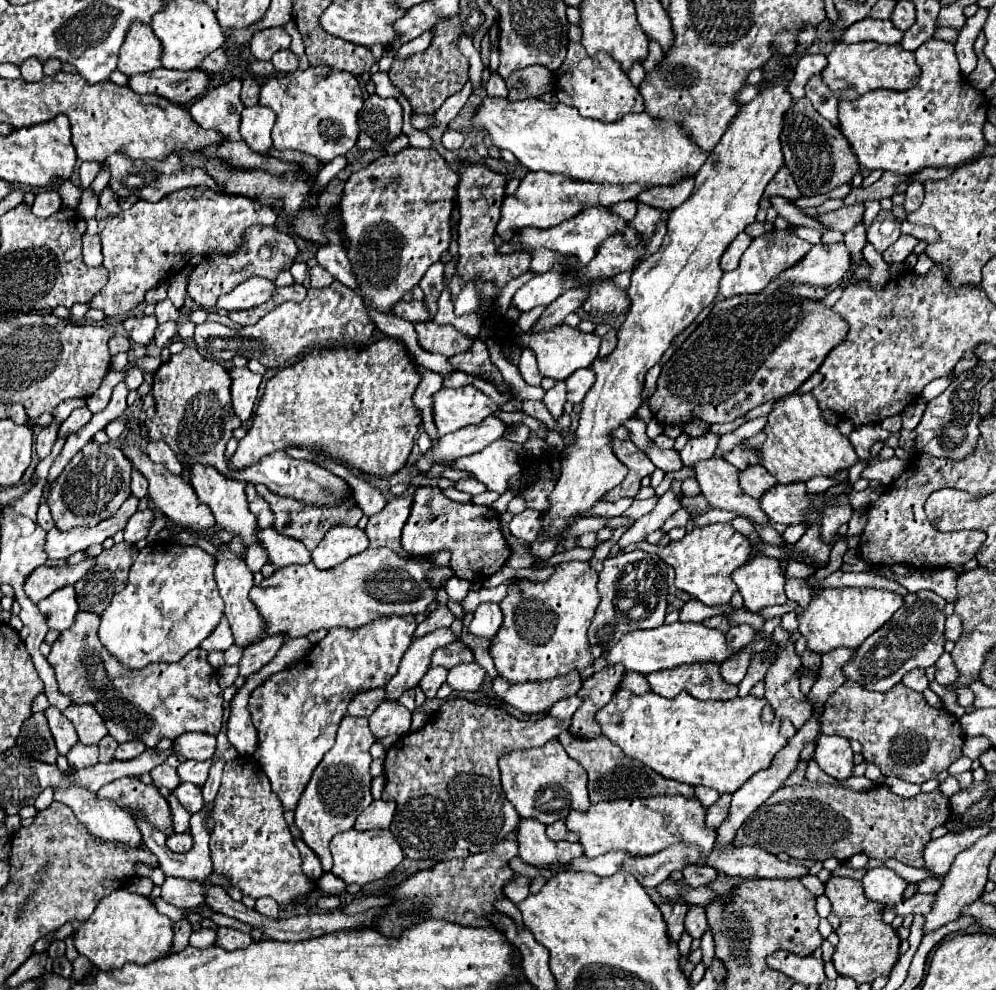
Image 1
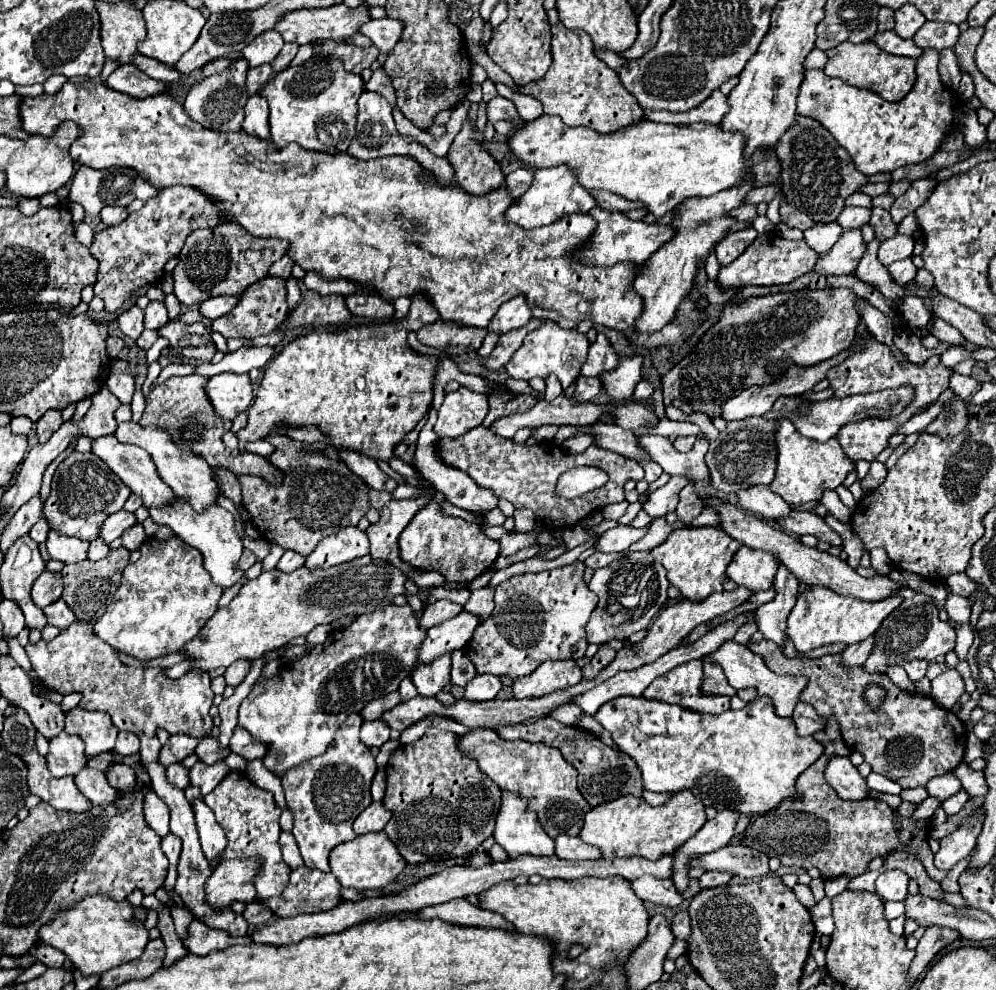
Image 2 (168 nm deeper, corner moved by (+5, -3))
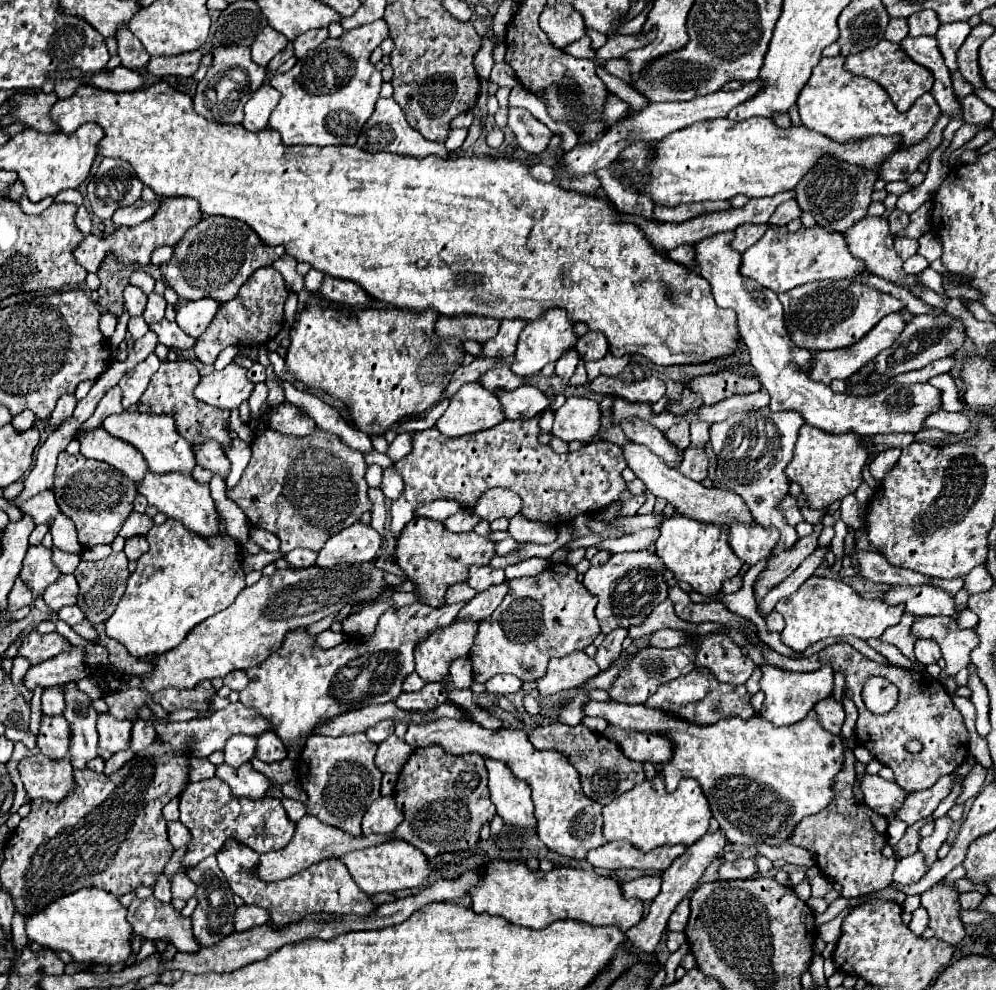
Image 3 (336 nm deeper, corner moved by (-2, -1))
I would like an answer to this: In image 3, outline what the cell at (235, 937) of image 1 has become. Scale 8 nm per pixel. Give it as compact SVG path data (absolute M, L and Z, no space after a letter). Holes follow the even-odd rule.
M155 897L137 899L129 905L127 921L133 931L151 941L171 941L181 953L201 951L199 943L193 939L193 927L189 917L181 917L173 905L159 903Z

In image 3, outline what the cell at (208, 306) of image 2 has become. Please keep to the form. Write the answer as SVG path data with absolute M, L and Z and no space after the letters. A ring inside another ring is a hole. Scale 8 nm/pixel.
M199 299L187 301L177 309L177 323L187 331L191 337L199 337L207 325L211 323L213 315L217 315L221 303L215 299Z

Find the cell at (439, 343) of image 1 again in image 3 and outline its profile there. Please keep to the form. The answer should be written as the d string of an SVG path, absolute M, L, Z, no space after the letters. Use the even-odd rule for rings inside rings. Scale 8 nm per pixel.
M439 317L435 323L435 333L439 337L457 337L459 341L477 341L485 343L487 339L495 337L499 331L497 319L485 319L485 317Z

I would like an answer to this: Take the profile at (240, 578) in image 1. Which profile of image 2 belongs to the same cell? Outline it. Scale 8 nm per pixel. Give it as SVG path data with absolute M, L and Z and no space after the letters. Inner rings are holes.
M176 497L172 505L150 507L150 517L158 525L168 525L182 541L196 547L204 555L204 567L212 575L212 581L224 589L232 587L236 581L244 579L244 573L236 567L242 555L242 541L234 529L234 515L218 505L208 505L204 511L194 511L184 497Z

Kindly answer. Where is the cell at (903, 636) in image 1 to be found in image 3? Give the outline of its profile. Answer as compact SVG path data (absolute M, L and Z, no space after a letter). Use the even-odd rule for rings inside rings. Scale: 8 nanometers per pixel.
M915 617L915 623L911 625L911 635L915 635L917 639L931 639L941 647L947 667L941 671L940 677L955 676L963 667L967 667L969 653L979 645L975 631L961 629L953 617Z

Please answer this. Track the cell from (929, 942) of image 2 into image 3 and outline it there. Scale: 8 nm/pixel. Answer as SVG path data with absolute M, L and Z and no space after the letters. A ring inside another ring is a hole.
M933 885L921 895L921 905L929 913L929 927L937 939L957 945L965 937L965 925L959 919L957 889L953 885Z

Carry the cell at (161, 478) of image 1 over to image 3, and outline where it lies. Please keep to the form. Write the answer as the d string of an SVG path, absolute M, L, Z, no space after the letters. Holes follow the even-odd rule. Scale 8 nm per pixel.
M103 427L81 433L79 443L81 443L81 453L85 457L113 465L135 483L141 483L149 471L147 461L143 461L139 451L135 451L135 447L123 443L121 439L115 439L113 435L107 435Z

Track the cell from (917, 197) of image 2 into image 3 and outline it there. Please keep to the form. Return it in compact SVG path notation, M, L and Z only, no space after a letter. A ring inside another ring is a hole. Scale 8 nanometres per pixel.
M893 209L889 215L889 227L891 227L891 235L901 233L905 227L909 225L909 215L901 209Z

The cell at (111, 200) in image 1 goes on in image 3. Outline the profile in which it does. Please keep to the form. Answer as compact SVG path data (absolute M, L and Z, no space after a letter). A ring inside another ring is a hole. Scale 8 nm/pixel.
M139 199L135 205L131 205L131 207L121 207L119 211L115 211L115 215L113 215L111 221L113 221L117 227L123 227L123 225L127 225L127 227L139 225L139 223L143 223L145 219L151 219L151 217L155 215L157 207L159 207L159 199L153 201L153 203L143 203L143 201Z

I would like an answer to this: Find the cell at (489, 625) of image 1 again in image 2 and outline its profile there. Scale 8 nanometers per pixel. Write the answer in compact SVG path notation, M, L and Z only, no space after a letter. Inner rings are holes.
M486 585L482 589L474 589L470 593L470 599L466 601L464 609L474 613L480 619L486 619L492 613L492 609L494 609L494 587Z

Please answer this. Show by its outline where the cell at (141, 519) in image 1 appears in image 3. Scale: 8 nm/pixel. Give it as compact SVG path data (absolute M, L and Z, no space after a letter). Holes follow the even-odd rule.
M135 535L135 537L127 539L127 543L125 543L127 559L139 559L147 549L149 549L147 547L147 539L143 535Z

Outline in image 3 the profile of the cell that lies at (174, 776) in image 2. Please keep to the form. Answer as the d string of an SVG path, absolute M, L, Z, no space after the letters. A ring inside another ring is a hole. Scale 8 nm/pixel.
M189 759L189 781L203 781L207 777L215 775L215 765L211 765L207 759Z

